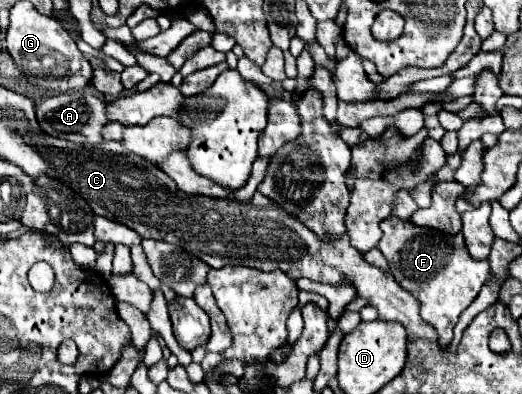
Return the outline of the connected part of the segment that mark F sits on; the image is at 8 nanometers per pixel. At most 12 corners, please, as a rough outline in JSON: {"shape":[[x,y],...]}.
{"shape":[[380,228],[392,276],[440,344],[488,280],[462,232]]}

